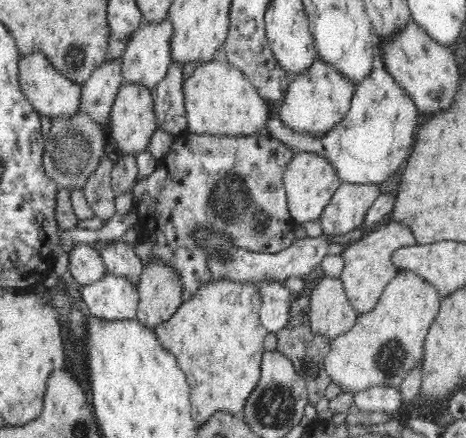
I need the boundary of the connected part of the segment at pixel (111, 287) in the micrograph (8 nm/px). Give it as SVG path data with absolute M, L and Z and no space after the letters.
M108 273L97 282L81 287L81 297L96 318L124 320L137 318L137 287L124 277Z

